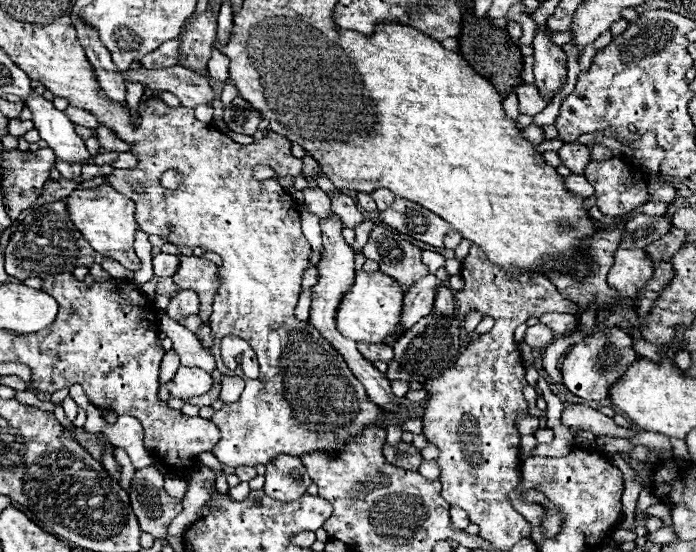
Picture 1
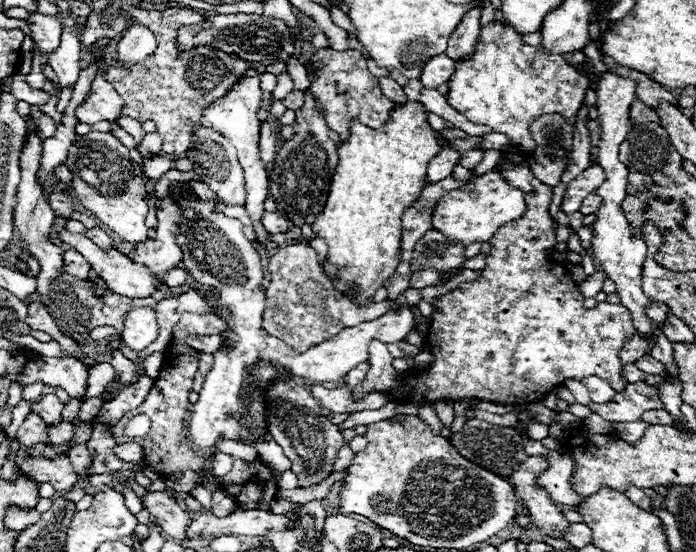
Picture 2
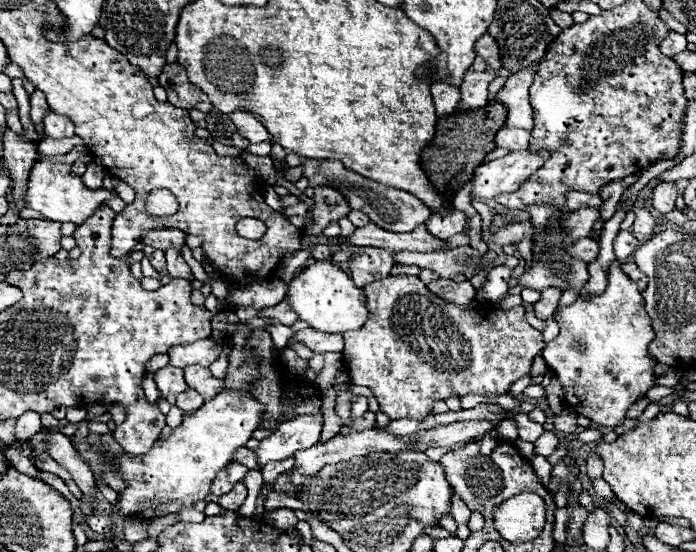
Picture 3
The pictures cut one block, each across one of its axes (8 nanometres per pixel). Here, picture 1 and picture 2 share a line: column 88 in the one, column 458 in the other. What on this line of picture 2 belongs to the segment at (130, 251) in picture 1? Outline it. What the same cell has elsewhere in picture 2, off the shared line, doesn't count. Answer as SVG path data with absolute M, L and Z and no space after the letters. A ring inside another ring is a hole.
M488 172L484 176L478 178L470 178L470 182L458 190L450 190L450 194L444 194L438 200L438 206L434 206L434 214L432 214L432 228L442 232L446 236L448 242L458 242L464 246L470 246L472 242L490 242L490 238L494 236L494 232L504 226L506 222L512 222L516 218L520 218L526 210L526 202L524 202L524 192L506 184L506 180L498 174L498 172Z

